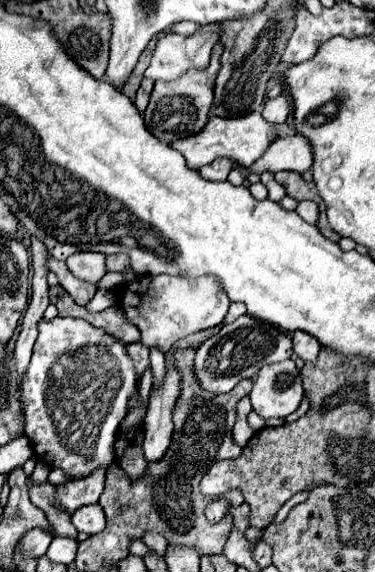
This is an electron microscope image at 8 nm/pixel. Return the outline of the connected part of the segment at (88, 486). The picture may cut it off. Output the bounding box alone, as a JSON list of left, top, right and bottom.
[55,470,105,514]

